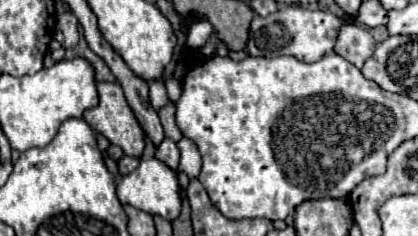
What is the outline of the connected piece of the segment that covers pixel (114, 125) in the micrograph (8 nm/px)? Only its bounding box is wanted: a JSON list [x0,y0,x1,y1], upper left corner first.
[84,83,144,157]

